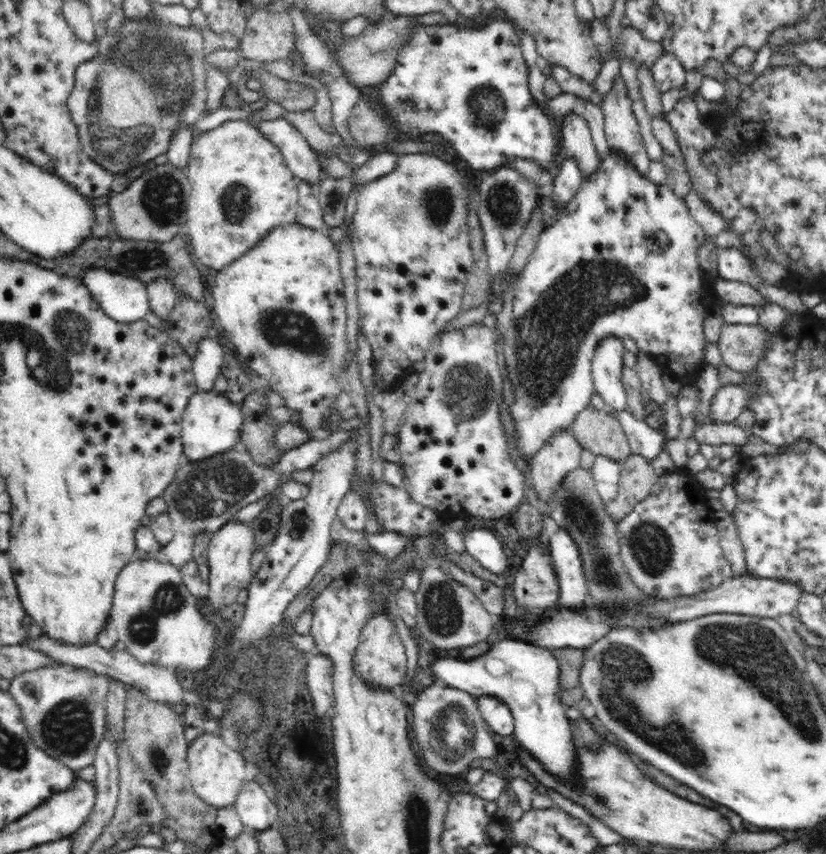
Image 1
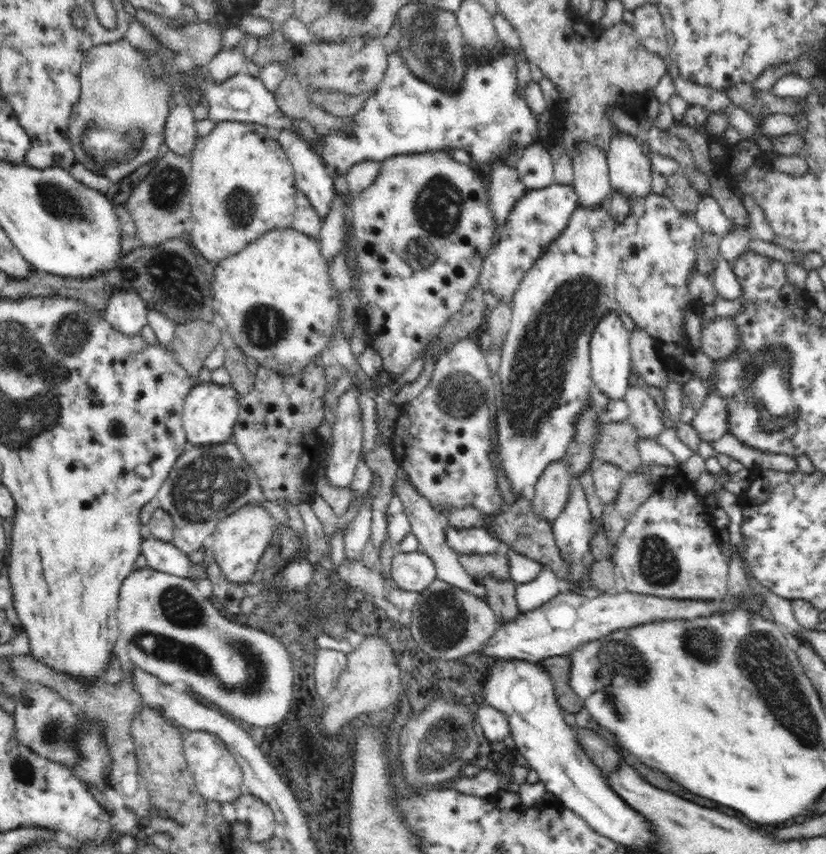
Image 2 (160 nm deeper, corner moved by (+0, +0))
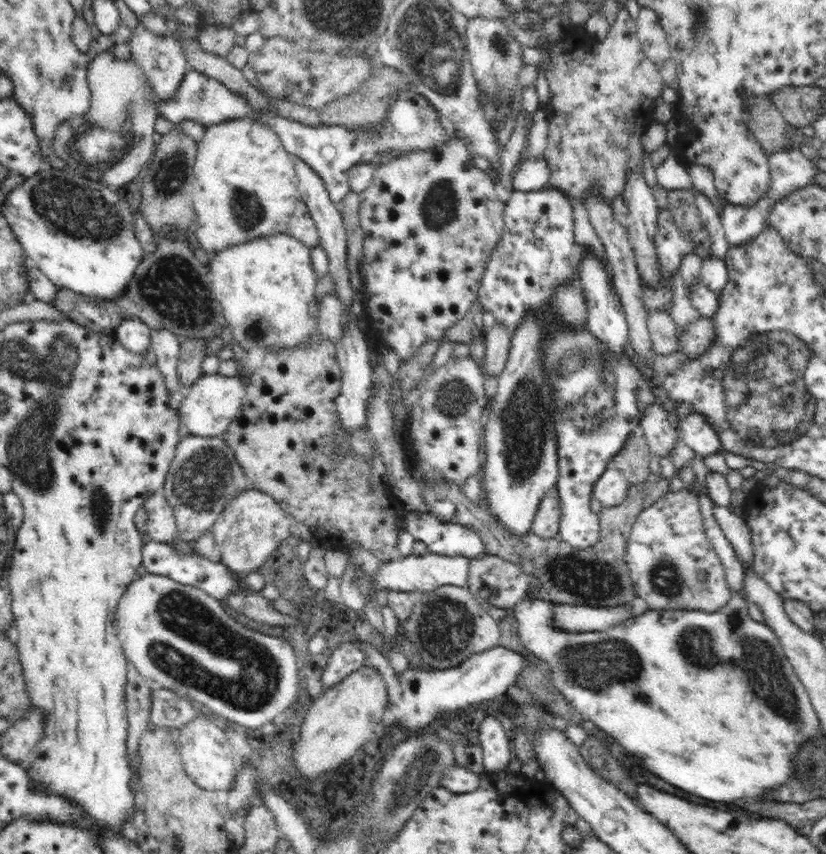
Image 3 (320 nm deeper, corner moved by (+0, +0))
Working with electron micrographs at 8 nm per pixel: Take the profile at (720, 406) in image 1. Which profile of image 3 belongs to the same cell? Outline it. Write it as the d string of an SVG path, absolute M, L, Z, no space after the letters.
M690 413L681 420L678 429L686 446L690 447L695 454L707 457L715 455L722 449L717 432L711 424L708 424L703 414Z

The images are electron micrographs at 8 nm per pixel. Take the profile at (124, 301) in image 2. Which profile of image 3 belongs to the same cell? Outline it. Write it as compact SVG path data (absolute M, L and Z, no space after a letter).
M122 318L113 334L128 350L144 354L151 344L151 328L141 318Z

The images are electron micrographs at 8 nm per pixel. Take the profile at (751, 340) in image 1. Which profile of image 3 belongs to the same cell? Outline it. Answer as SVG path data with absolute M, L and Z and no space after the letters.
M712 317L696 318L688 326L677 327L678 349L689 359L695 359L704 354L715 339L715 328Z

